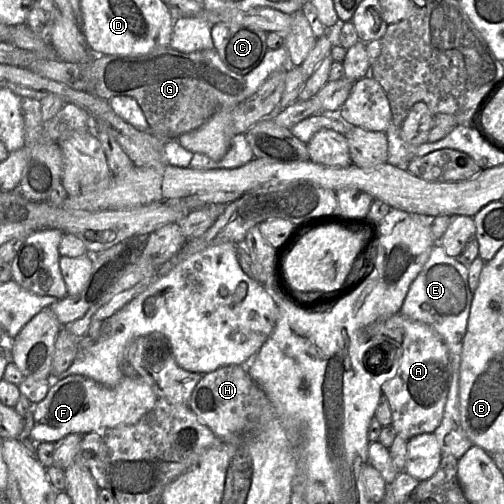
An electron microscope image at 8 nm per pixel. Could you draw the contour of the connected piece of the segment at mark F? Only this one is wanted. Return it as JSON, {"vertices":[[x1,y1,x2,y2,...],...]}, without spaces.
{"vertices":[[72,374,50,387,44,399,33,406,30,438,37,443,56,443,69,434,88,434,135,424,154,408,157,400,152,387,139,377,125,377,118,385,109,387,89,377]]}

